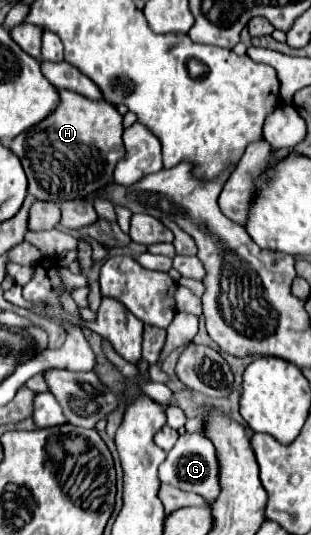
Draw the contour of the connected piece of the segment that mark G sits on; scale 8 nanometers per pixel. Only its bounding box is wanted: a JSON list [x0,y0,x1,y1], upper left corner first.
[159,432,221,500]

